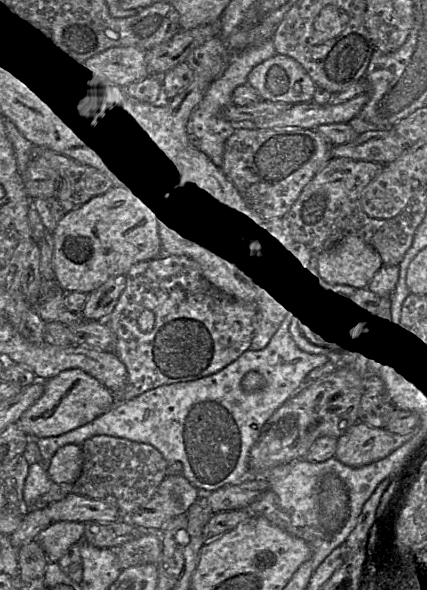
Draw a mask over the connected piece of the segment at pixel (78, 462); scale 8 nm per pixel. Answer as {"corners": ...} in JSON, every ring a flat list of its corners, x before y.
{"corners":[[67,444,60,447,52,456,46,472,52,483,70,487,79,477,82,463,81,446]]}

